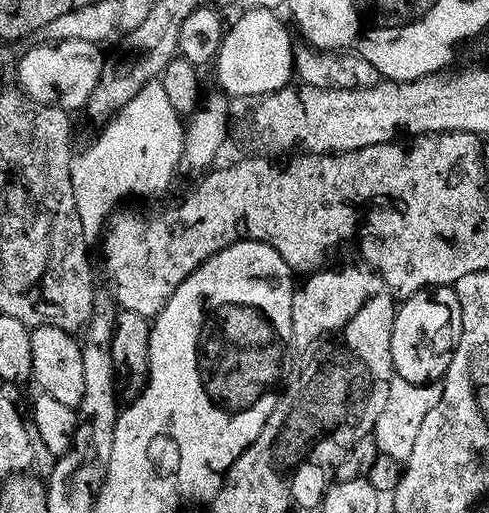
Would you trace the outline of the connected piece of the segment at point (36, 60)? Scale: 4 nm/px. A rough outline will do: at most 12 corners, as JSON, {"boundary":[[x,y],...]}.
{"boundary":[[43,41],[19,59],[17,86],[68,113],[86,108],[104,48]]}

